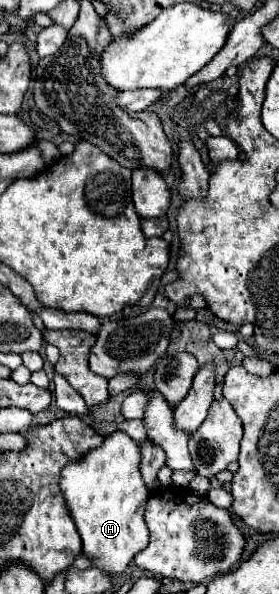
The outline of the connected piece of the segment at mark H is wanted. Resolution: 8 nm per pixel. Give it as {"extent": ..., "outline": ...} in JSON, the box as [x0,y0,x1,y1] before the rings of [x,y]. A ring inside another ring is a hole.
{"extent":[60,430,150,576],"outline":[[[116,430],[104,438],[104,444],[90,454],[86,454],[80,462],[72,462],[62,470],[60,478],[60,490],[66,498],[66,504],[70,508],[70,516],[78,528],[78,534],[82,538],[82,554],[90,558],[92,566],[100,568],[108,576],[120,576],[124,574],[126,566],[134,560],[138,552],[142,552],[150,538],[148,538],[148,528],[144,522],[144,506],[150,498],[140,470],[140,448],[132,438],[128,438],[124,432]]]}

